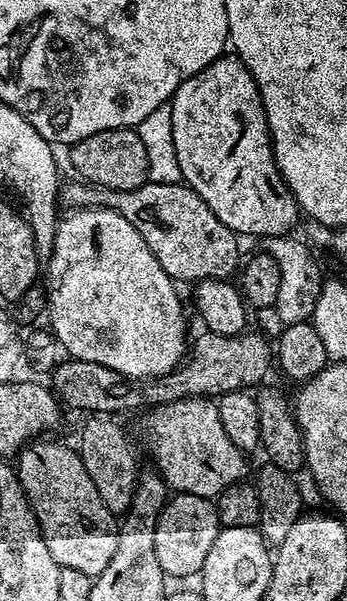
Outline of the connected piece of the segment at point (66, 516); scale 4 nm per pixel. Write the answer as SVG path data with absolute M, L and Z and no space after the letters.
M31 440L18 451L16 455L16 471L18 475L19 484L23 488L30 501L32 512L35 513L36 520L39 522L39 527L42 529L44 543L48 544L48 552L52 552L52 556L57 560L59 567L67 566L68 568L76 568L80 572L84 572L84 576L95 579L100 572L104 572L104 568L108 568L109 562L112 560L112 555L116 552L116 544L118 543L118 528L120 525L119 519L114 513L105 507L104 500L100 498L100 493L96 490L96 485L92 482L92 477L88 476L85 471L84 460L81 459L79 451L72 445L65 446L62 442L42 442L46 440Z

